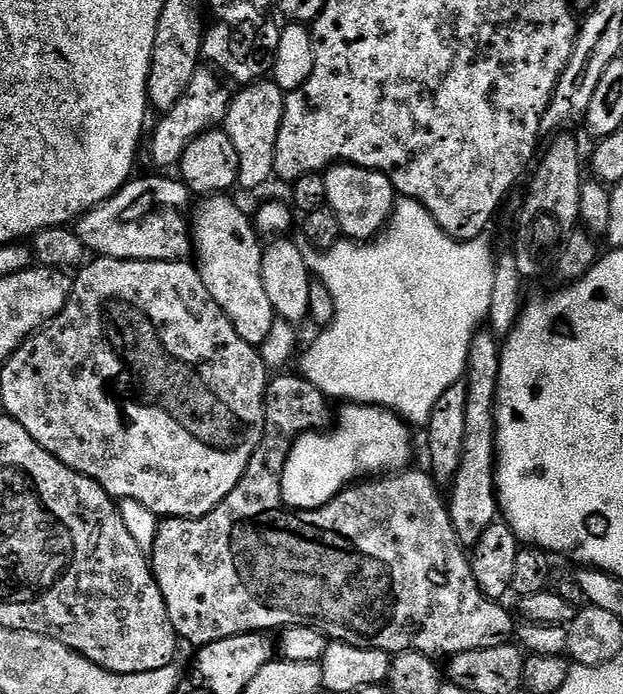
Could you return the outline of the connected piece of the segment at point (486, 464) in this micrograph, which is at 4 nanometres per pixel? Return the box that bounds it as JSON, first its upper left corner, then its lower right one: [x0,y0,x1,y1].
[447,330,501,546]

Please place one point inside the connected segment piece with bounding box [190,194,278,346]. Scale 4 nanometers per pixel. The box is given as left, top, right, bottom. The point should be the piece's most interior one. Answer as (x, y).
(225, 248)

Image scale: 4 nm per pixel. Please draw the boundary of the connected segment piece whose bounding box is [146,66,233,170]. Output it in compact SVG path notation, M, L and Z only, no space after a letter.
M211 67L197 68L194 78L190 78L190 86L186 86L182 98L178 98L176 105L159 117L160 121L157 122L156 129L152 132L152 141L149 144L147 141L146 144L149 158L160 167L157 169L168 170L171 164L172 167L179 165L186 146L190 146L190 142L194 142L194 138L198 138L204 132L209 132L214 127L223 125L233 93L227 92L220 85L219 79L221 80L221 77Z

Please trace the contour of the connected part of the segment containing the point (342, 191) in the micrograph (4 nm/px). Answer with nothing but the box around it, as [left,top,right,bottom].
[323,162,398,242]

